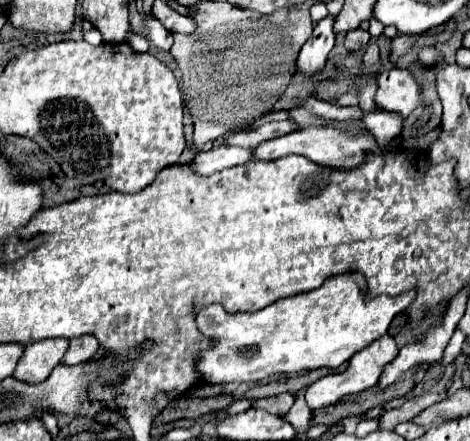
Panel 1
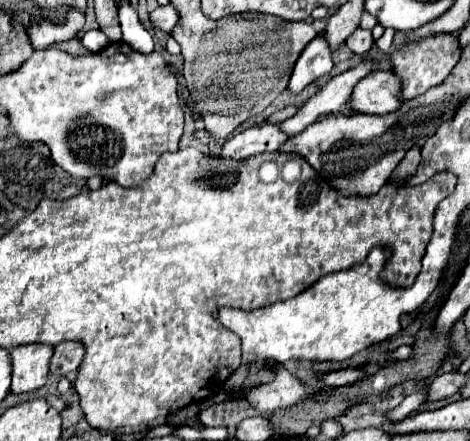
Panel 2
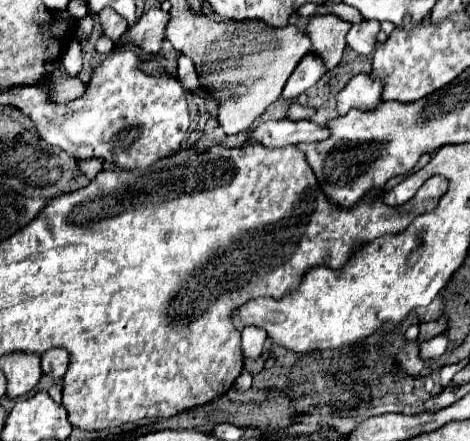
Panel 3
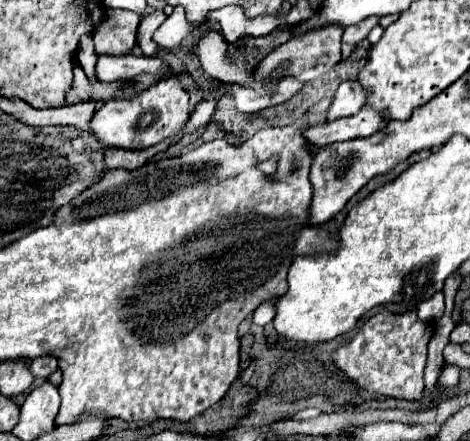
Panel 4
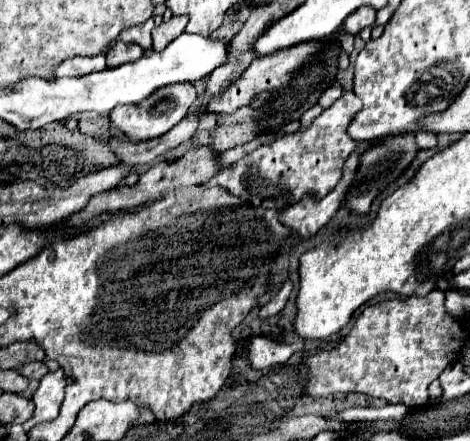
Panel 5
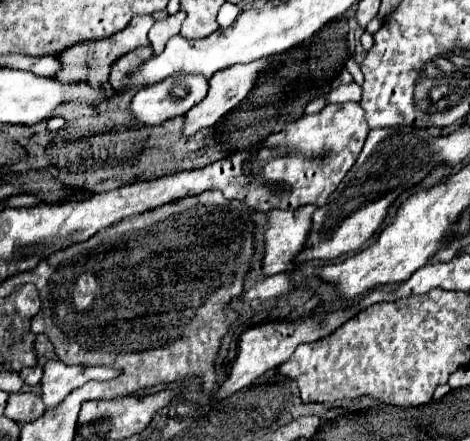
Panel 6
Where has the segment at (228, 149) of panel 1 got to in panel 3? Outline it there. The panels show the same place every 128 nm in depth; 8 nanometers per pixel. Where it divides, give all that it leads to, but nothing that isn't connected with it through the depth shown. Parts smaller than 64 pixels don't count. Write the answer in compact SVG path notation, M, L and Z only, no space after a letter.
M270 120L260 124L248 134L248 140L258 140L266 148L282 148L300 142L320 142L330 136L326 124L316 124L312 120Z

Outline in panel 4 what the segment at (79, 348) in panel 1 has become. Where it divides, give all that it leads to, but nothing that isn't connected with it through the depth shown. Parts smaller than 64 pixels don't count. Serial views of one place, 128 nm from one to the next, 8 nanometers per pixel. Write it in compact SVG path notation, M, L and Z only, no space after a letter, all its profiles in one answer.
M44 356L44 358L34 358L30 360L30 372L32 376L38 378L48 378L56 368L58 368L58 360L54 356Z

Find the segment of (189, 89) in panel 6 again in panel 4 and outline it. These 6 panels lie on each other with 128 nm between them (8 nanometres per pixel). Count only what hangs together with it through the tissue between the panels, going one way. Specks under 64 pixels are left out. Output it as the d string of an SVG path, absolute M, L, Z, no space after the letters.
M162 80L162 82L148 88L146 92L142 92L140 96L136 96L132 100L110 100L110 102L106 102L94 114L90 128L92 128L92 136L106 146L120 146L120 148L126 148L126 150L142 150L142 148L150 148L150 146L162 142L164 138L176 136L188 120L188 112L190 112L188 108L190 108L188 92L176 80Z

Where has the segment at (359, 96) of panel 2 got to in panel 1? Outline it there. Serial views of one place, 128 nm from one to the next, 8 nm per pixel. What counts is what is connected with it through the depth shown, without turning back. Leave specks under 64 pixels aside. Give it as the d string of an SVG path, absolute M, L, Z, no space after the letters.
M384 70L376 76L376 106L384 112L396 112L408 118L420 104L420 88L410 70Z

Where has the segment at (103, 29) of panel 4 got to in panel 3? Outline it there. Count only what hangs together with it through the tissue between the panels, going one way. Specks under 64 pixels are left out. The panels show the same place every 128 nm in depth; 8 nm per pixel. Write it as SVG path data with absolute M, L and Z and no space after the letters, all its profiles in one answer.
M104 8L98 18L100 18L100 26L102 26L104 36L108 36L114 44L118 44L120 36L128 30L126 18L120 16L120 14L118 14L116 10L112 10L112 8Z

